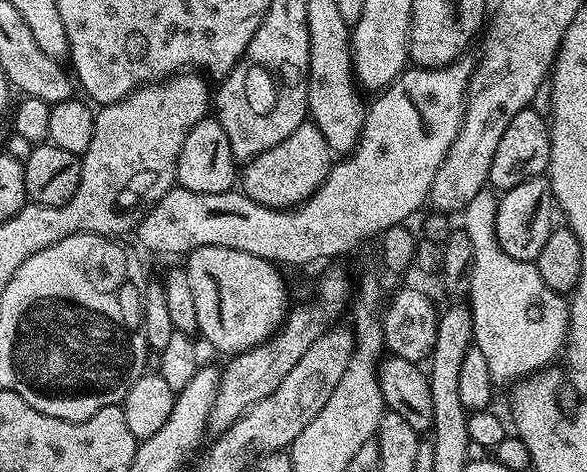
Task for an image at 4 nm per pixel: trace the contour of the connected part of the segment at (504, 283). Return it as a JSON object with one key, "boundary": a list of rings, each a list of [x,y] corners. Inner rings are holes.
{"boundary":[[[484,189],[477,193],[461,213],[461,229],[469,233],[469,241],[473,241],[469,306],[475,326],[474,346],[481,349],[489,364],[492,380],[496,384],[511,385],[556,362],[567,342],[571,309],[560,292],[549,289],[549,285],[541,281],[541,273],[534,262],[514,259],[501,249],[495,236],[496,206],[494,190]]]}

